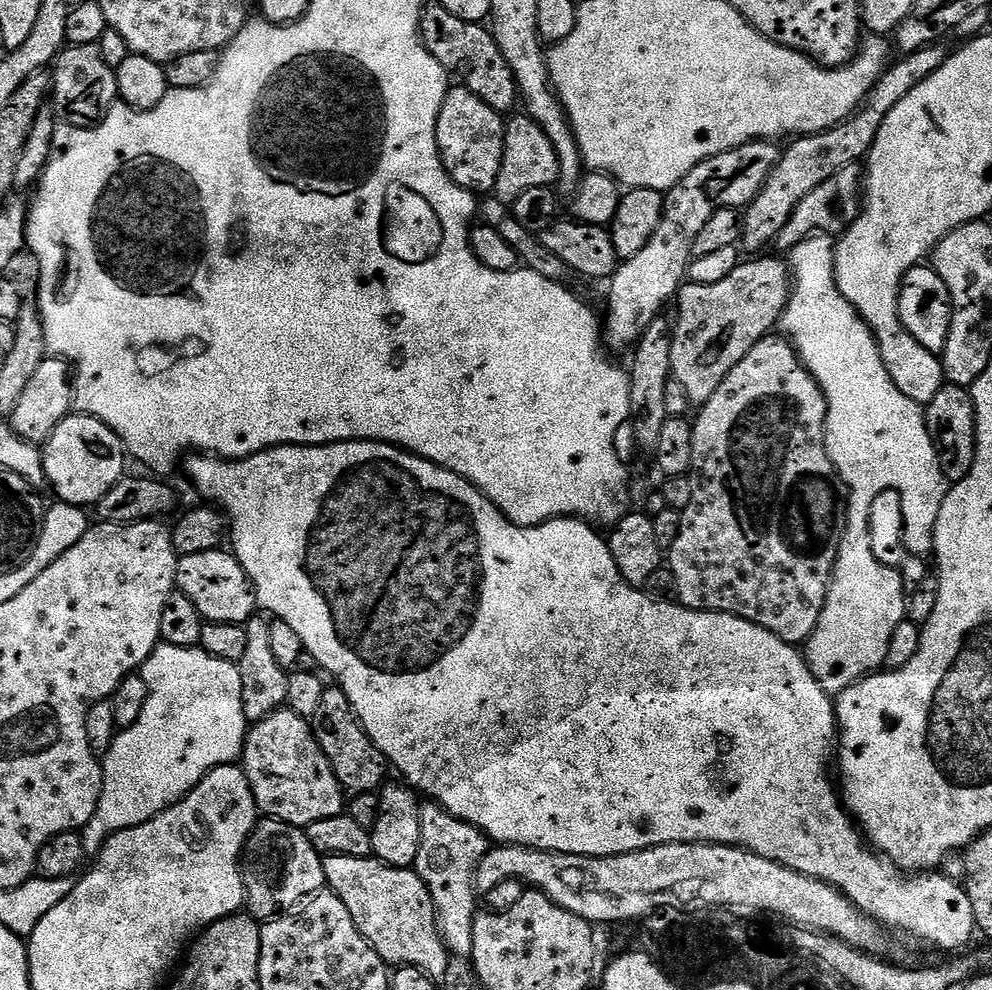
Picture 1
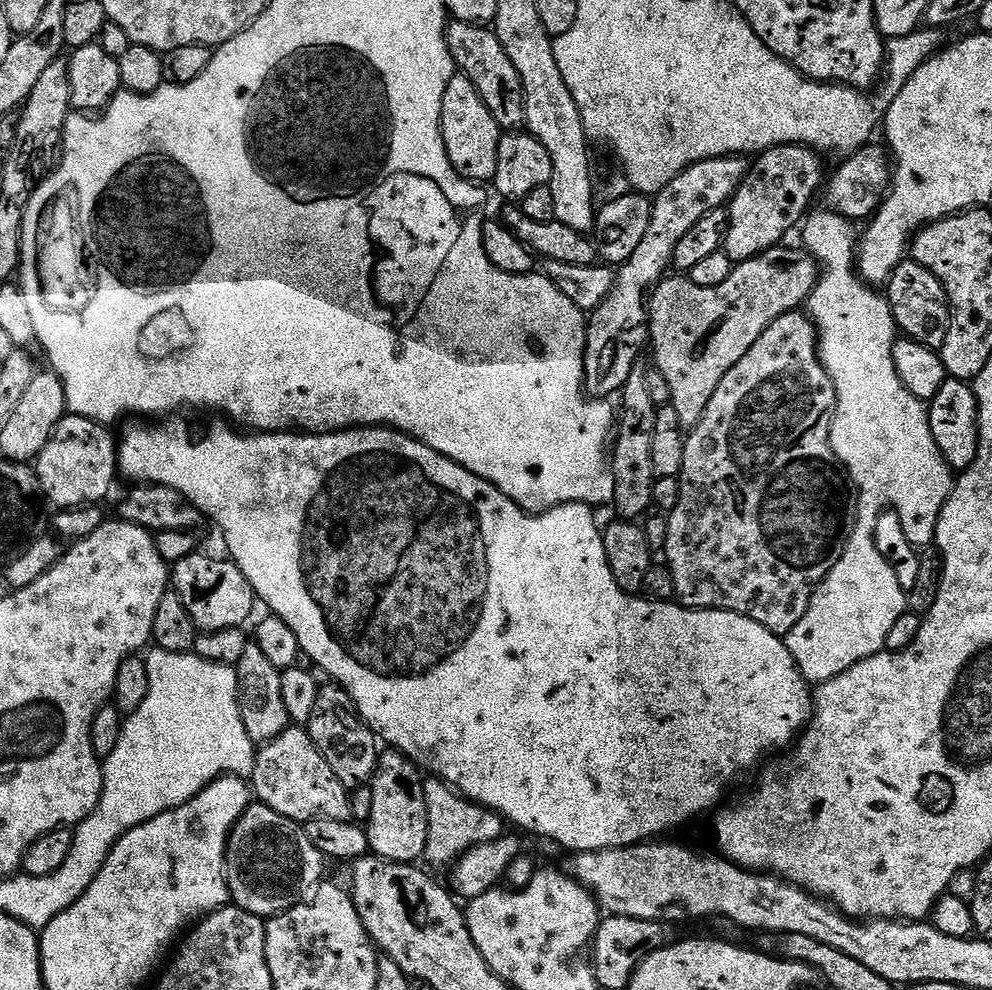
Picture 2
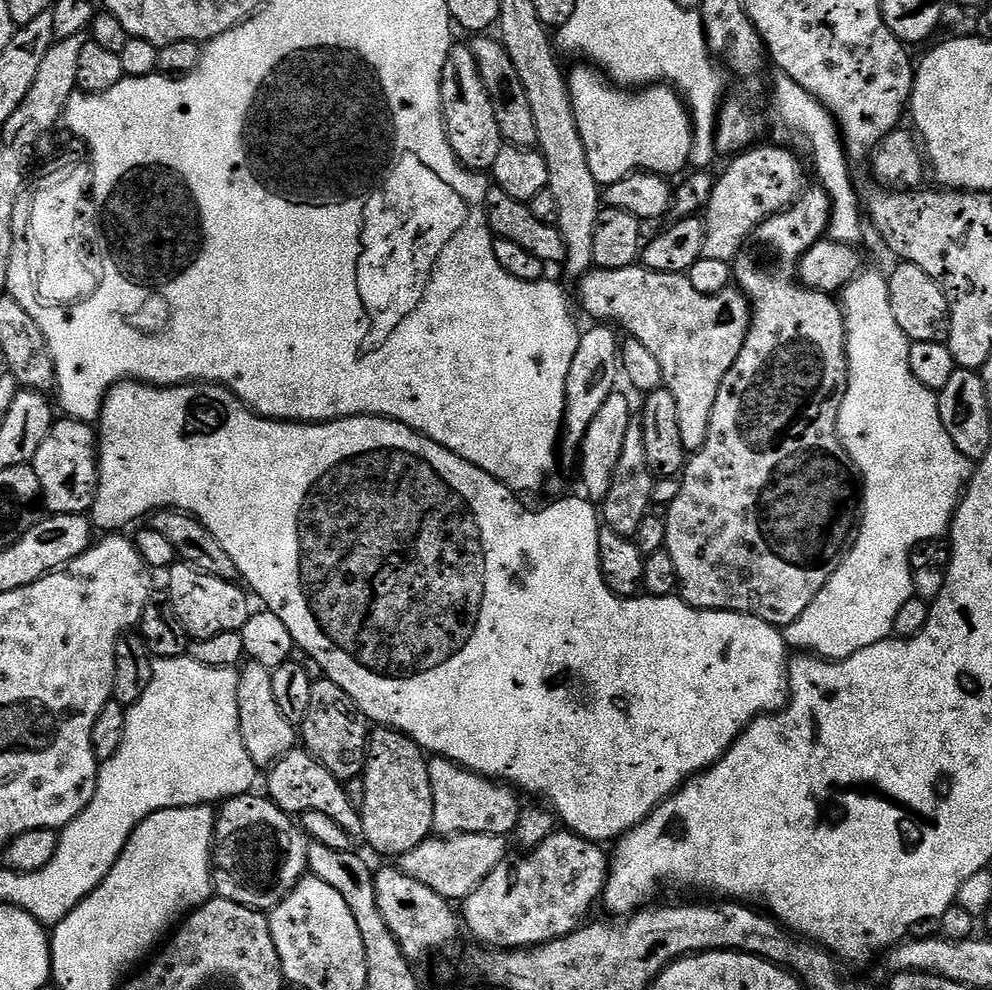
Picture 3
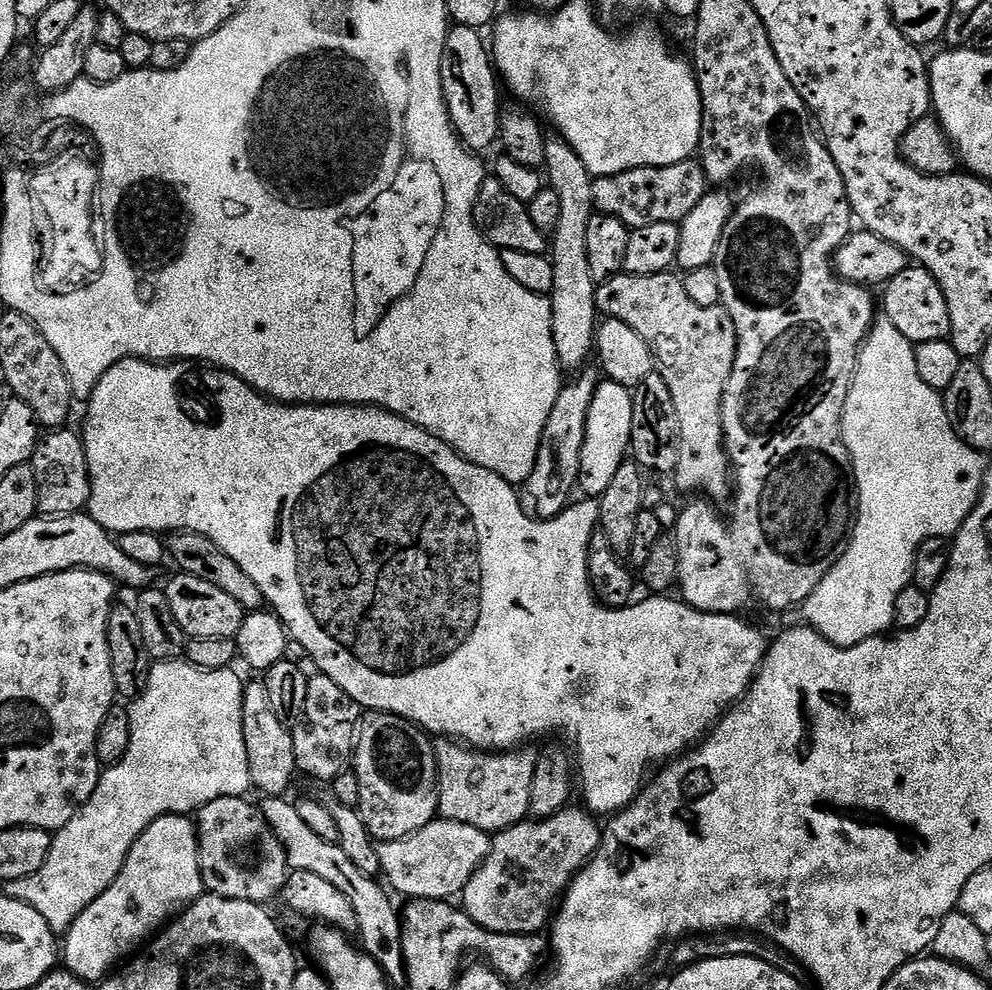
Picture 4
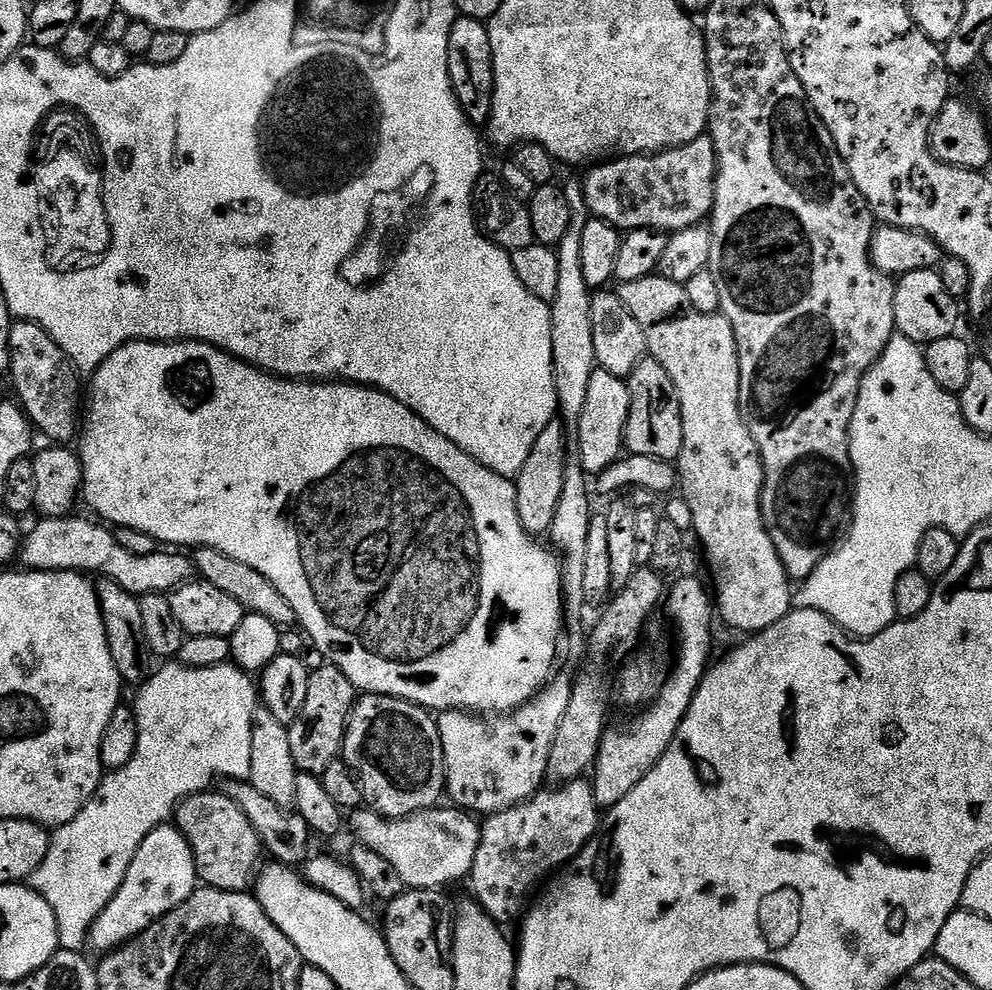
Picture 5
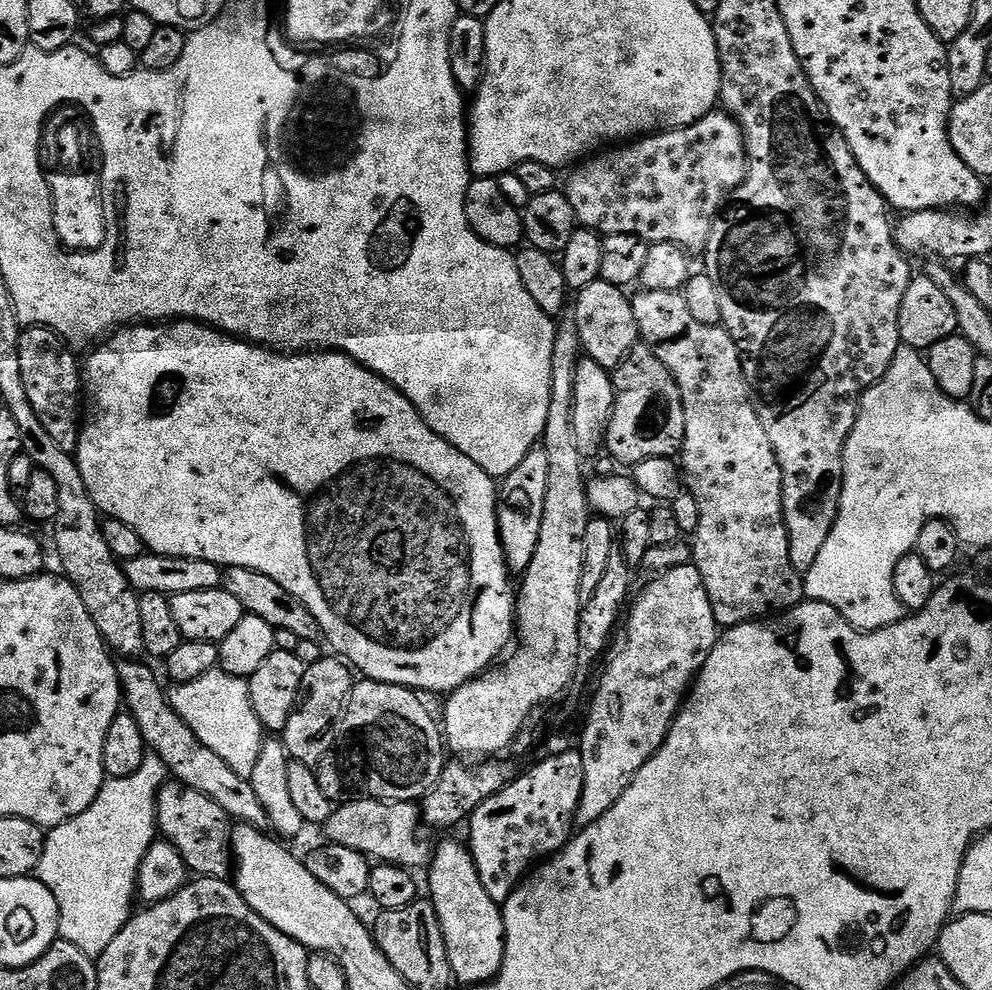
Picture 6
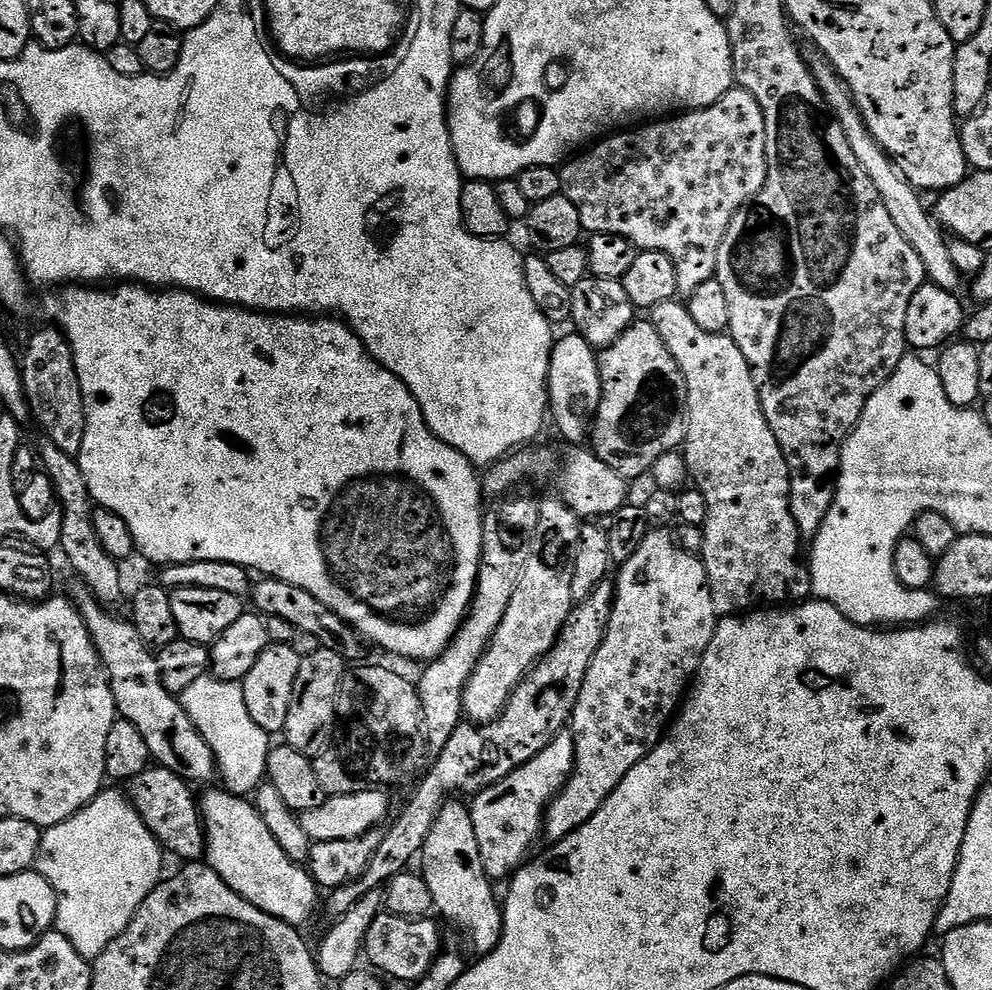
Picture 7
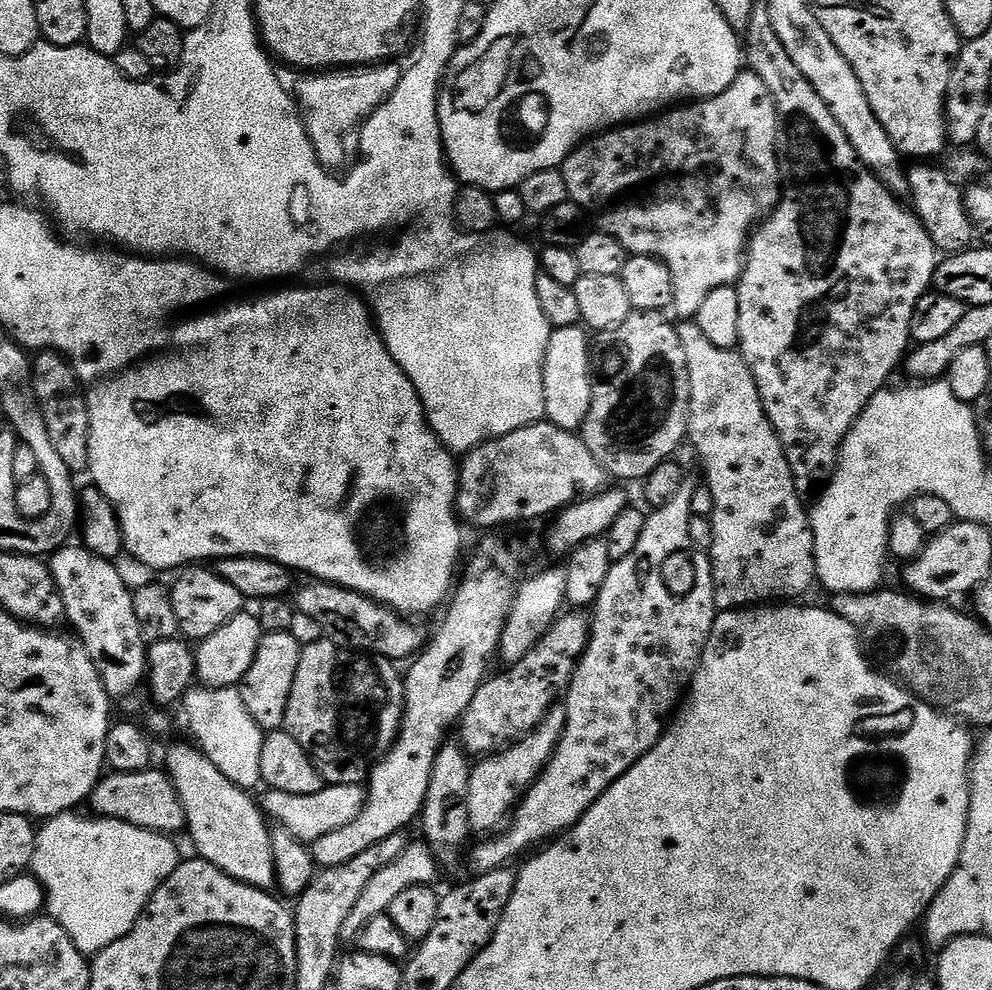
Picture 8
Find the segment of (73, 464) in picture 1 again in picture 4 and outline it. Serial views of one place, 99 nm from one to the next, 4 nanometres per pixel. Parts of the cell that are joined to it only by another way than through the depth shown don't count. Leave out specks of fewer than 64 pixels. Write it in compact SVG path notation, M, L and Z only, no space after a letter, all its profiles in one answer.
M52 430L41 439L32 455L31 466L34 482L38 482L38 506L46 516L69 516L84 512L90 498L90 474L86 462L86 450L79 431Z

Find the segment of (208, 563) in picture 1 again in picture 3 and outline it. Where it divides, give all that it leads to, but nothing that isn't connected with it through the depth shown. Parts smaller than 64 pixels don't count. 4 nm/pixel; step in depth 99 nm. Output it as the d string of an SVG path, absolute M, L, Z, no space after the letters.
M183 562L173 564L167 569L166 576L168 576L166 599L174 606L174 614L178 614L182 626L186 626L188 635L193 641L214 638L214 634L240 632L252 616L254 608L253 605L248 605L249 593L233 580L202 574L198 569Z

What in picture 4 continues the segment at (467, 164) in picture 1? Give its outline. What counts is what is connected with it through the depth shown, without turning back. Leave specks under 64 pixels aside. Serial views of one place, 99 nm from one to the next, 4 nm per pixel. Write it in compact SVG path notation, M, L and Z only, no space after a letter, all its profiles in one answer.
M456 24L449 27L444 57L442 58L442 90L444 104L452 119L452 125L465 148L473 154L484 151L500 139L500 92L502 84L492 58L489 45L479 31L470 26Z

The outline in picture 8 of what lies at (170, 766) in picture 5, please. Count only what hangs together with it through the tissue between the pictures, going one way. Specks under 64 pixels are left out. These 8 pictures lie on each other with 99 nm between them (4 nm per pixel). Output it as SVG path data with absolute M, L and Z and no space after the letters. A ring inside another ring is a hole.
M196 686L189 691L182 701L183 707L192 708L192 716L200 720L204 727L204 744L202 751L205 756L226 774L226 778L237 781L241 788L253 790L260 788L262 781L262 742L266 735L263 728L250 718L250 710L246 710L246 702L242 702L239 687L206 688ZM65 814L62 816L53 816L43 821L44 825L39 825L36 833L36 849L34 850L34 858L30 865L31 875L39 880L40 885L44 887L46 893L46 912L53 920L62 926L62 930L66 930L66 934L70 934L70 938L74 942L74 946L78 946L78 950L85 956L91 958L100 952L106 946L110 946L110 942L118 942L118 938L122 938L131 930L138 922L138 918L144 912L144 907L150 902L150 898L158 890L158 886L162 886L162 882L166 882L166 878L170 878L170 874L174 874L174 870L180 865L182 853L176 849L176 840L171 836L166 836L158 832L150 830L142 830L138 826L130 826L121 820L106 820L103 818L91 818L87 820L84 816L76 816L80 814Z

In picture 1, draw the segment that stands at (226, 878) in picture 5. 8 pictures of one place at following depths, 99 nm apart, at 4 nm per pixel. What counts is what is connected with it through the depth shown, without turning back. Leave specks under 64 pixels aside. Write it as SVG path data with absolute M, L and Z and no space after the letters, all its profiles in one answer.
M275 818L257 819L244 844L242 871L246 908L258 922L291 913L326 888L324 861L310 846L307 831Z

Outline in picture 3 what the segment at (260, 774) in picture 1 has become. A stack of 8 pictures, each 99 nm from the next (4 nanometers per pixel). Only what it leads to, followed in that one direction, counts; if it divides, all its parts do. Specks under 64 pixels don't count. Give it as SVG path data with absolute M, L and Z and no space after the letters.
M293 750L285 754L278 763L273 764L268 776L266 795L273 800L283 812L289 814L303 814L317 812L326 814L342 826L353 838L363 837L362 816L359 808L350 806L350 798L346 798L344 784L326 770L326 766L318 763L306 750Z

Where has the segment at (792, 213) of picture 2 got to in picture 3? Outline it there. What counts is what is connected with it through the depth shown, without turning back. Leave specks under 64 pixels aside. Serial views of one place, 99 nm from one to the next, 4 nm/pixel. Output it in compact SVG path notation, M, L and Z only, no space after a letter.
M753 146L733 155L728 169L715 177L712 193L702 209L704 222L704 254L706 258L718 258L729 262L736 259L740 247L748 241L748 235L763 220L769 220L791 208L806 191L804 168L800 160L788 148L778 146Z

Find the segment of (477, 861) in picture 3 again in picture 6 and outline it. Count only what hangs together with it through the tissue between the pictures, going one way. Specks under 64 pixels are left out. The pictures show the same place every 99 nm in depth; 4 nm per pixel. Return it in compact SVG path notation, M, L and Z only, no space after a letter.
M357 798L348 804L333 807L330 818L322 825L322 832L328 835L325 836L327 843L358 850L373 861L396 864L409 870L424 870L431 861L434 848L420 837L420 828L422 812L415 803Z

